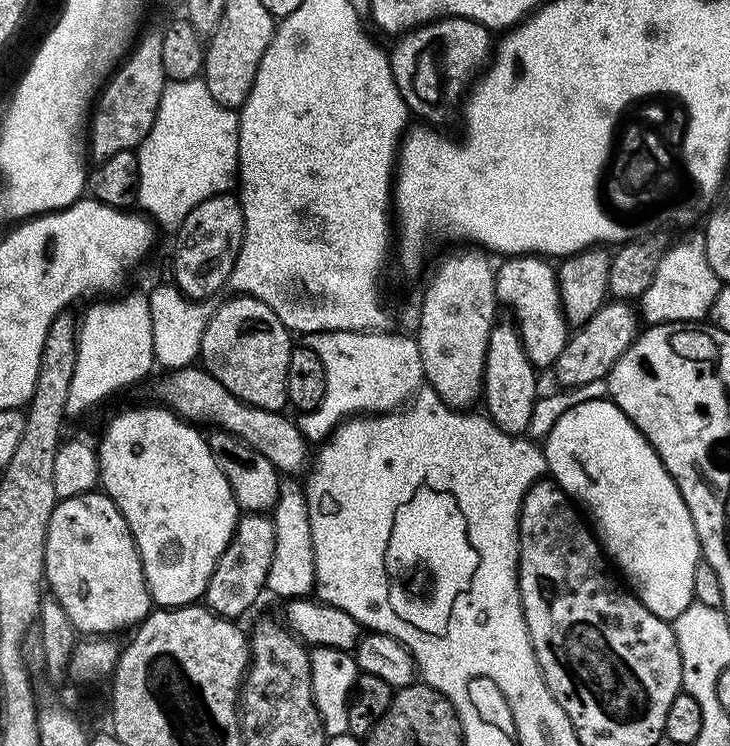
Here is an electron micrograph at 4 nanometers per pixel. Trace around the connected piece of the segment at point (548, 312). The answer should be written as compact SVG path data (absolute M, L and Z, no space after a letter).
M535 254L509 256L499 261L495 269L496 299L512 311L511 319L520 330L526 354L537 369L551 369L558 354L566 346L570 337L570 325L564 319L560 305L560 291L556 281L556 268L545 257Z

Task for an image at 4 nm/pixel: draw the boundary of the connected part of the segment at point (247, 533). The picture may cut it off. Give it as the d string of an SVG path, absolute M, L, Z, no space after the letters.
M244 514L237 519L236 533L210 574L202 600L212 612L217 612L227 620L239 621L256 604L260 595L265 595L270 562L274 562L276 545L276 525L268 514Z

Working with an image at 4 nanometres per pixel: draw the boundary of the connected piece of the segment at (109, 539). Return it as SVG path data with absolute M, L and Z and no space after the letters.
M100 490L61 500L50 514L44 579L77 633L88 638L108 638L123 628L135 629L154 608L130 526L115 502Z

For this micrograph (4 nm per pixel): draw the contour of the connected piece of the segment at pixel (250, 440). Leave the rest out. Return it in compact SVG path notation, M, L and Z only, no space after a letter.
M203 366L196 368L176 368L169 376L164 376L156 384L156 396L163 407L176 413L182 420L193 426L212 424L213 429L230 436L237 436L246 446L258 450L281 474L300 474L305 471L310 460L309 441L300 432L297 421L284 412L262 410L253 404L242 402L218 382Z

